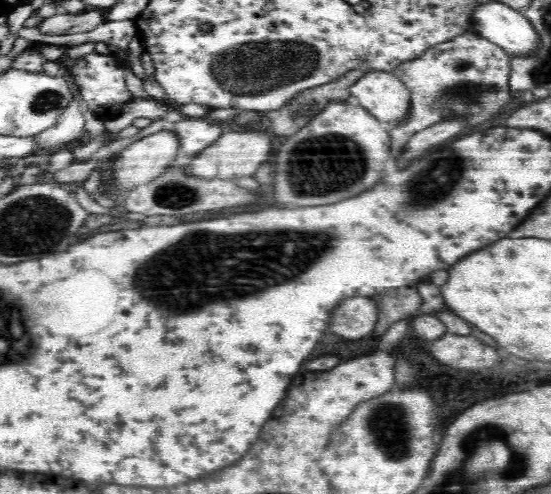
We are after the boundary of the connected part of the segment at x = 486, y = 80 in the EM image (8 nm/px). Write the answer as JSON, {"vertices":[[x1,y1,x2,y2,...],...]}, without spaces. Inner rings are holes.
{"vertices":[[472,31,436,44,417,58,401,63,393,74,411,92,411,107,403,122,388,126,391,152,395,156,401,154,415,132,441,120,465,119,467,125,477,128,493,124,497,114,512,102,509,86,511,57,498,44]]}

